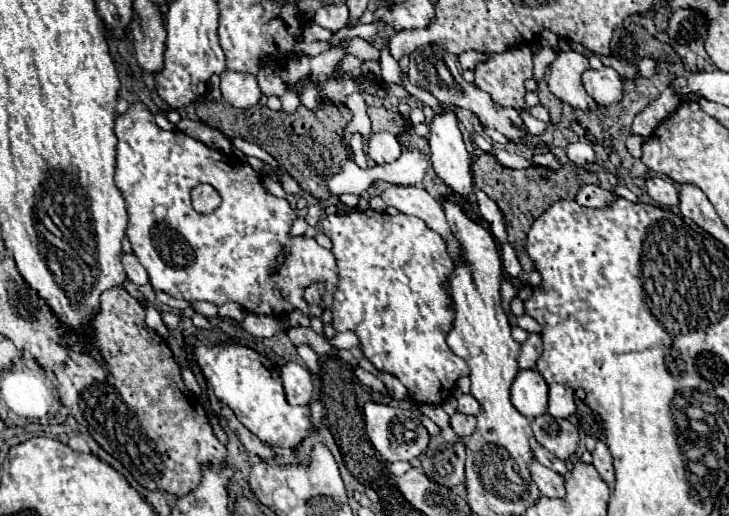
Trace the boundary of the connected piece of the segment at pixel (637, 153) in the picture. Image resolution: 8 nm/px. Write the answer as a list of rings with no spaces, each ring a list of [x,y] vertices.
[[[631,135],[627,141],[625,141],[625,147],[629,151],[631,157],[639,159],[641,157],[641,145],[647,141],[647,137],[639,137],[639,135]]]

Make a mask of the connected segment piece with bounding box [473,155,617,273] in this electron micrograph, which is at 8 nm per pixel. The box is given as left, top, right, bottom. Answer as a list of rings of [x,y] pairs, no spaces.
[[[491,155],[477,157],[477,161],[473,163],[473,177],[475,177],[475,185],[479,189],[483,189],[501,209],[501,213],[505,217],[507,233],[509,233],[509,243],[517,251],[519,263],[521,263],[523,271],[527,271],[527,273],[535,269],[533,261],[527,257],[527,251],[525,251],[527,229],[531,227],[531,223],[539,215],[543,215],[555,201],[575,199],[577,191],[585,183],[593,183],[593,185],[603,187],[603,189],[613,189],[613,185],[617,183],[617,179],[611,177],[611,173],[607,173],[607,171],[585,171],[585,169],[575,167],[575,165],[565,165],[561,171],[549,171],[545,167],[539,167],[539,165],[529,167],[529,169],[521,169],[521,171],[507,169],[507,167],[499,167]]]

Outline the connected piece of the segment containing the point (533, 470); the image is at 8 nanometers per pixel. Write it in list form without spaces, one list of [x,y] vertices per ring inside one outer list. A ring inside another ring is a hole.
[[[537,459],[529,461],[529,473],[535,485],[539,487],[541,495],[545,497],[563,497],[565,495],[565,477],[547,469]]]

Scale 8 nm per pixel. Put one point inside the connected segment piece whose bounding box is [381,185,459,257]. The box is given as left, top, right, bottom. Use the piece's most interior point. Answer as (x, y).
(410, 200)

